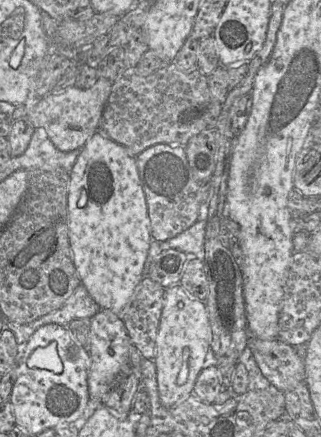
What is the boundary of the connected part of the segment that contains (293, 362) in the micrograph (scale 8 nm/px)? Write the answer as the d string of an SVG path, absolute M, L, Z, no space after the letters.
M249 335L248 347L263 376L277 390L286 393L305 382L304 360L297 355L293 346L281 340L266 341Z

